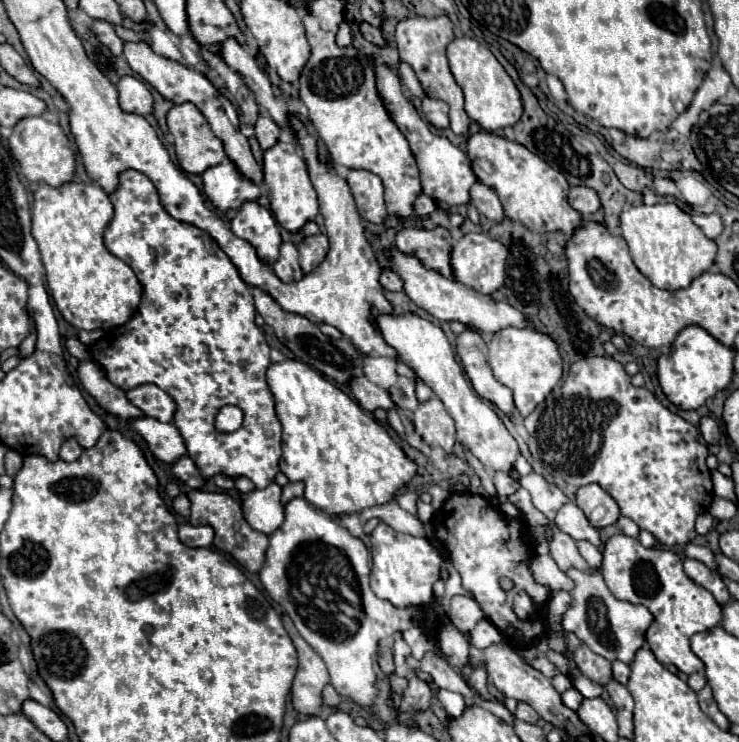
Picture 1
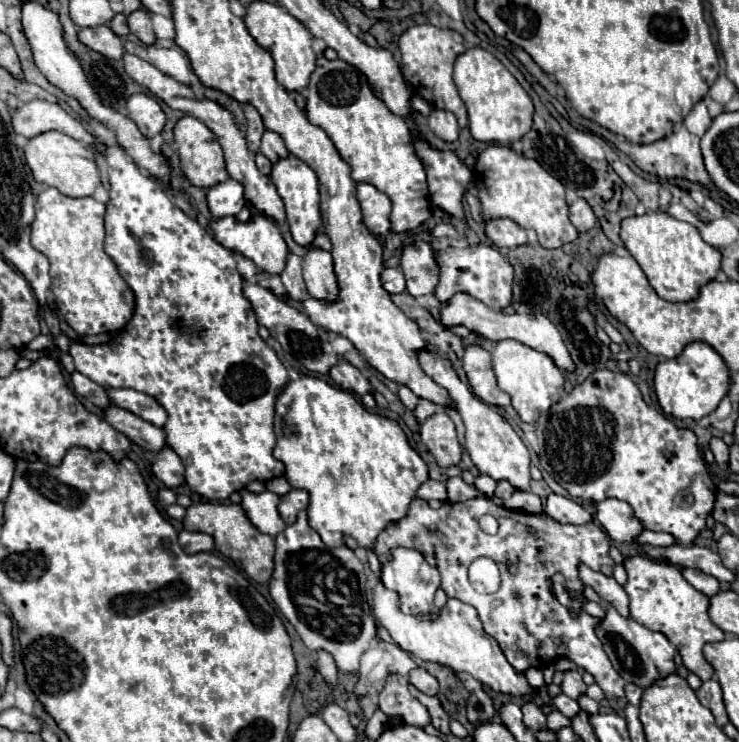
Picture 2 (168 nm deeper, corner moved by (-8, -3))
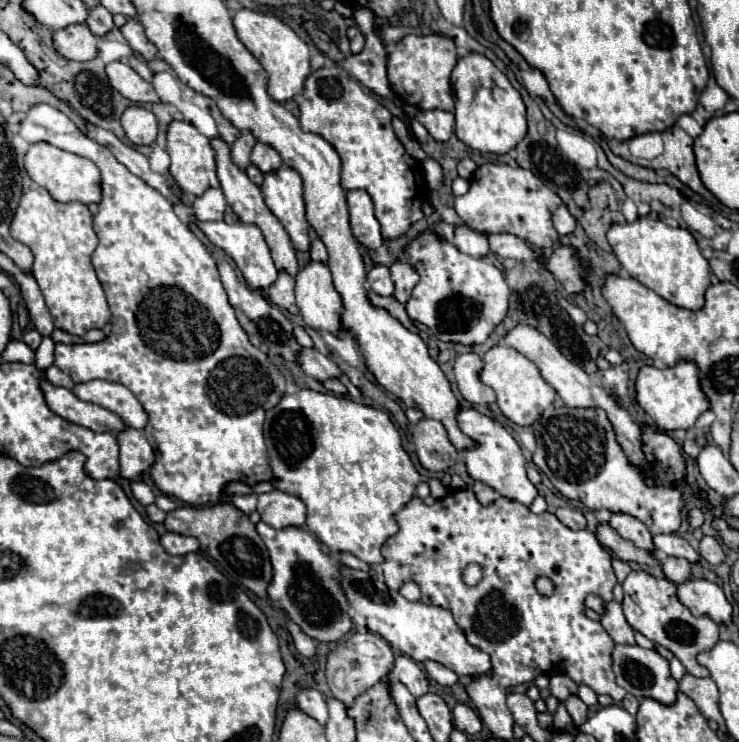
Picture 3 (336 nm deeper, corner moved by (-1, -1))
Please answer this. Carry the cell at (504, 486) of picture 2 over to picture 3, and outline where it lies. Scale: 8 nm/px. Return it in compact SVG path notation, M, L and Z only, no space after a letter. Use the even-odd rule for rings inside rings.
M474 481L474 493L476 493L476 499L482 503L482 505L490 505L498 499L498 493L494 493L494 489L490 489L488 485L480 483L480 481Z

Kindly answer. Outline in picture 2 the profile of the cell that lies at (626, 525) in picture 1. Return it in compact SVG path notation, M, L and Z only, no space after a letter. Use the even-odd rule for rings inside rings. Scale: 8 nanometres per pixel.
M643 531L641 535L635 537L633 541L637 547L641 545L653 545L653 547L667 547L667 545L673 545L673 537L671 535L665 535L665 533L655 533L655 531Z

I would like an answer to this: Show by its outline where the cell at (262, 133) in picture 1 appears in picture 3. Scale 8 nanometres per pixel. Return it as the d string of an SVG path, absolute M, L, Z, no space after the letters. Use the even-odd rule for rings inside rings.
M256 143L252 157L250 157L252 165L256 165L262 173L270 173L282 167L282 159L278 155L278 151L274 151L272 147L264 145L264 143Z

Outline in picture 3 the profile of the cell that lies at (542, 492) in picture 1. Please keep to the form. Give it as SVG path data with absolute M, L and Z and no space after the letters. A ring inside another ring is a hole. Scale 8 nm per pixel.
M560 507L560 509L556 509L556 517L558 517L566 527L570 527L572 531L586 529L586 519L584 519L584 515L582 515L578 509Z

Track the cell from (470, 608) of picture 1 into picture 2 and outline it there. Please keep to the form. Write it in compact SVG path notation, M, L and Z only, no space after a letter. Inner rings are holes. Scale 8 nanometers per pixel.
M377 583L371 589L371 595L373 595L371 597L373 615L379 621L379 625L383 625L389 631L389 635L393 637L393 641L401 649L409 651L411 655L425 659L425 661L447 665L455 673L467 671L475 679L479 679L483 685L491 687L493 691L507 693L513 697L533 695L539 691L527 683L525 673L513 669L513 665L507 661L497 641L489 633L485 633L475 607L461 603L459 599L447 599L447 605L443 609L439 609L439 617L435 621L421 621L415 615L401 613L397 595L393 595L393 591L385 589L381 583Z

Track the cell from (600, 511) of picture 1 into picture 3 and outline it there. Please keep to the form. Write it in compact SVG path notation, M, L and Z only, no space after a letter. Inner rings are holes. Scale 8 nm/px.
M614 513L610 517L610 527L626 541L632 541L638 549L654 553L654 543L652 543L652 535L646 529L646 525L642 525L642 521L630 517L630 515L622 515L622 513Z

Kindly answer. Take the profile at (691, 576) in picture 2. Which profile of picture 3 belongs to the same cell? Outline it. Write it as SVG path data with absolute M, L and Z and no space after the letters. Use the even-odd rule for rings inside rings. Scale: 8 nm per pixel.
M664 557L662 571L664 571L666 579L676 581L676 583L690 579L690 563L686 559L680 559L680 557Z

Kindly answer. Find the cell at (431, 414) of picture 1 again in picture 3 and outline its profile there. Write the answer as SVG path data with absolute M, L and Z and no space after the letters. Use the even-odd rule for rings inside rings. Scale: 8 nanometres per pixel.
M422 419L418 425L414 425L412 439L416 445L420 465L432 473L448 471L460 457L448 441L446 429L440 421Z

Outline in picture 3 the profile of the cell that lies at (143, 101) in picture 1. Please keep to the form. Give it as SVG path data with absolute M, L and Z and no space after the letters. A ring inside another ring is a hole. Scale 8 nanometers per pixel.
M130 107L126 113L122 113L122 129L130 143L152 145L158 135L158 121L152 111L144 107Z

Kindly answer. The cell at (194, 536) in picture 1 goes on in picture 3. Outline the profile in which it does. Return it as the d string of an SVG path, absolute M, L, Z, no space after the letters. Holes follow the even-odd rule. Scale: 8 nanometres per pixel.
M164 533L160 537L162 547L170 553L170 555L186 555L192 551L198 551L198 541L194 541L194 537L184 537L178 533Z

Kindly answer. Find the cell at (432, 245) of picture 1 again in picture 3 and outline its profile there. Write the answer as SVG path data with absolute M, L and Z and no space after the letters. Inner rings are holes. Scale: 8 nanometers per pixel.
M396 261L392 267L390 267L390 273L392 273L392 281L396 285L394 289L394 299L402 305L406 305L406 301L410 299L412 295L412 289L414 285L418 283L418 273L414 273L414 269L410 269L410 265L402 263L402 261Z

